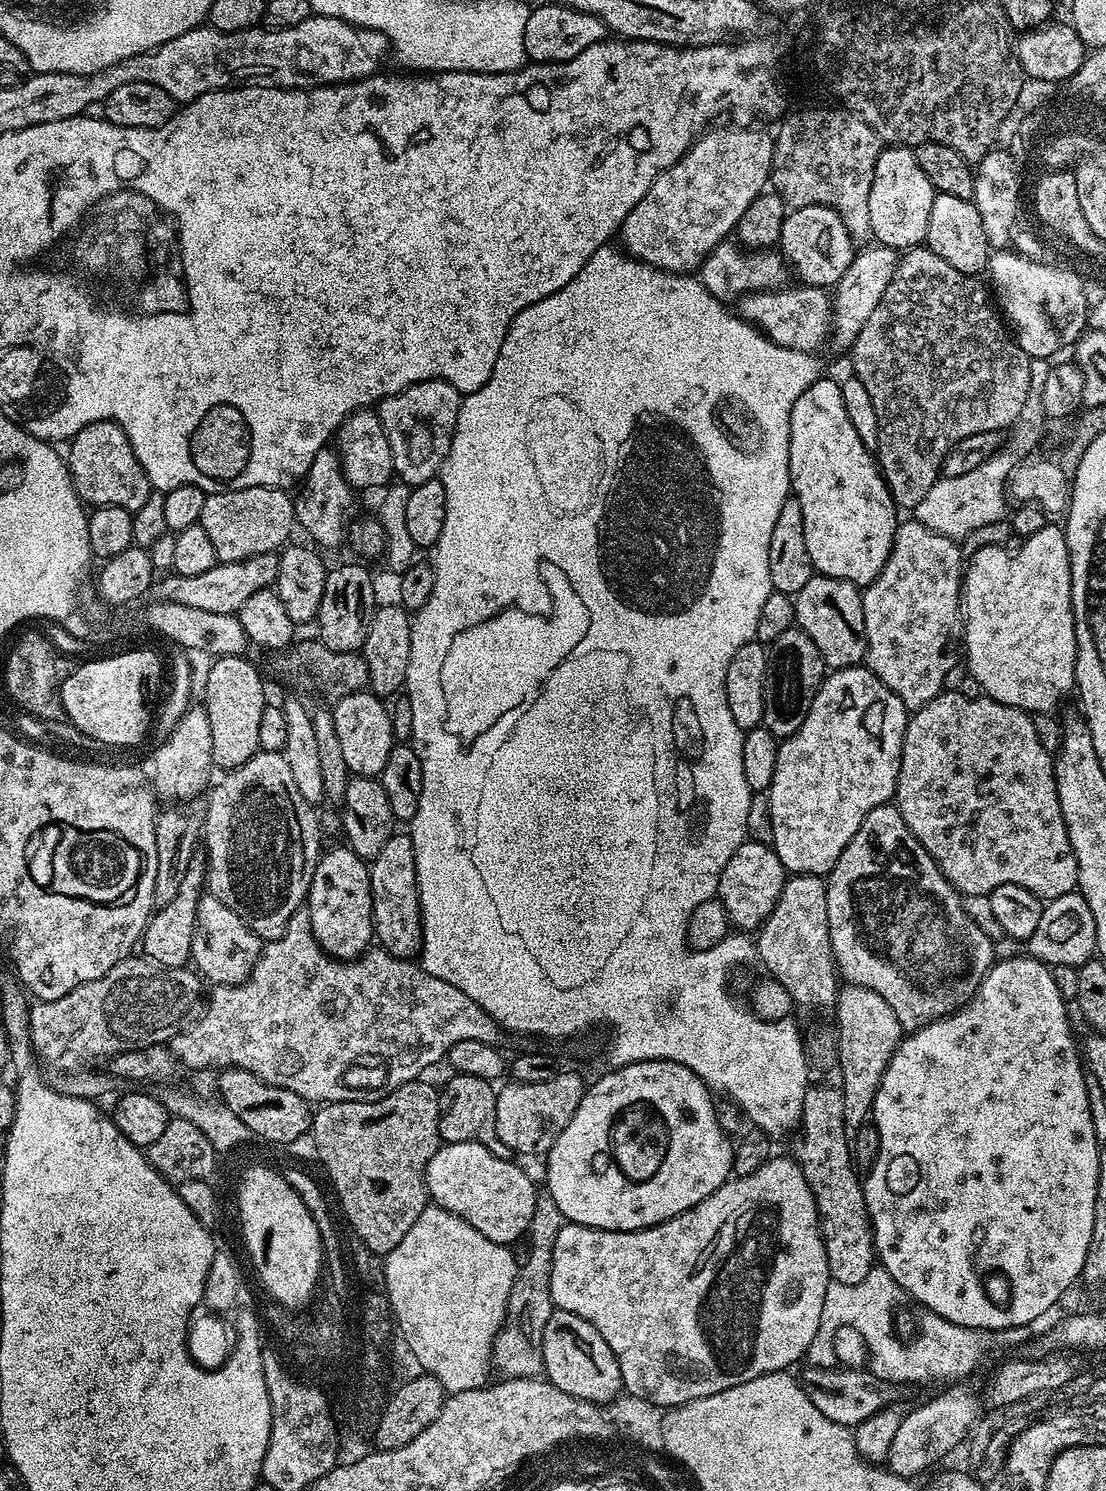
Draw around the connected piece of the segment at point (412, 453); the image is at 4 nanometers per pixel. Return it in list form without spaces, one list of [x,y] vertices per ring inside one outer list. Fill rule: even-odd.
[[[423,380],[379,401],[378,415],[386,430],[392,471],[403,483],[415,486],[437,479],[454,438],[462,394],[445,380]]]

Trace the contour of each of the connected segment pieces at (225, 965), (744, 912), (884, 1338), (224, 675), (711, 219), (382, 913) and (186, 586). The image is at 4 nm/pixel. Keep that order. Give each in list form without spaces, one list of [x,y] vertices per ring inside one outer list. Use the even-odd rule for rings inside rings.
[[[201,895],[194,922],[191,963],[207,983],[209,980],[209,985],[241,984],[256,965],[261,947],[260,937],[252,933],[250,926],[246,926],[246,922],[242,922],[242,918],[238,918],[230,906],[222,903],[217,896]]]
[[[748,838],[734,850],[726,870],[720,875],[718,897],[725,907],[729,925],[736,930],[756,930],[764,919],[774,910],[778,898],[784,889],[786,870],[771,846],[759,844]],[[752,928],[752,929],[748,929]]]
[[[874,1266],[862,1282],[829,1283],[826,1302],[822,1302],[822,1322],[818,1322],[818,1334],[814,1334],[814,1342],[810,1342],[806,1353],[807,1363],[814,1368],[833,1367],[836,1364],[834,1338],[841,1335],[842,1330],[851,1330],[866,1342],[871,1372],[887,1384],[936,1384],[939,1380],[952,1379],[960,1382],[963,1376],[970,1375],[979,1366],[984,1352],[1006,1344],[1024,1344],[1028,1340],[1027,1327],[995,1330],[963,1328],[924,1310],[919,1313],[920,1333],[909,1344],[903,1344],[896,1337],[896,1328],[892,1325],[892,1311],[900,1299],[902,1293],[894,1278],[890,1278],[888,1271],[879,1266]]]
[[[247,655],[215,657],[210,678],[207,679],[206,698],[202,706],[210,718],[212,762],[220,770],[242,766],[242,762],[260,751],[258,729],[266,703],[264,680],[248,659]]]
[[[712,126],[703,134],[696,137],[693,144],[688,147],[686,154],[678,162],[674,162],[674,166],[670,166],[655,180],[650,186],[650,190],[646,190],[646,194],[638,202],[638,206],[634,206],[634,210],[630,210],[630,214],[626,214],[623,224],[620,226],[618,233],[619,243],[622,245],[623,251],[627,252],[629,257],[640,260],[643,264],[649,264],[655,268],[661,268],[663,272],[678,272],[681,274],[692,274],[699,269],[700,263],[711,252],[713,252],[720,243],[729,239],[736,231],[736,224],[742,218],[742,214],[746,214],[746,206],[750,206],[750,202],[754,202],[754,198],[758,198],[761,192],[769,187],[770,177],[772,174],[772,145],[773,137],[767,136],[760,128],[716,128],[720,126]]]
[[[393,834],[386,846],[382,846],[382,850],[378,850],[376,857],[370,861],[368,877],[372,887],[372,926],[379,947],[403,960],[419,957],[424,927],[411,835]]]
[[[276,552],[258,554],[254,558],[246,558],[229,564],[217,562],[210,570],[206,570],[206,574],[197,576],[161,575],[153,583],[150,592],[160,602],[178,606],[194,606],[198,610],[210,610],[210,614],[230,616],[239,613],[242,602],[246,602],[246,598],[250,598],[255,591],[275,585],[279,565],[280,561]]]

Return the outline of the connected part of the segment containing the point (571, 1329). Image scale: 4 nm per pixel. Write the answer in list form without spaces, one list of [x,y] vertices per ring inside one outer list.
[[[553,1311],[550,1322],[546,1322],[546,1334],[542,1334],[542,1358],[543,1375],[558,1386],[558,1390],[574,1398],[604,1406],[607,1400],[615,1401],[621,1395],[618,1358],[614,1358],[614,1350],[610,1350],[606,1338],[602,1338],[586,1318],[578,1318],[578,1314]]]

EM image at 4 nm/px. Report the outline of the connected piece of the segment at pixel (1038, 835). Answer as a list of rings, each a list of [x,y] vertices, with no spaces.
[[[945,690],[930,702],[926,702],[926,706],[915,709],[909,715],[902,742],[902,758],[894,797],[896,809],[902,814],[906,826],[910,826],[914,838],[936,859],[936,865],[942,870],[942,874],[955,886],[956,891],[964,896],[987,896],[998,886],[1007,884],[1026,886],[1026,890],[1030,890],[1045,902],[1054,900],[1067,892],[1077,891],[1078,862],[1074,858],[1066,822],[1062,818],[1062,806],[1058,802],[1053,753],[1047,752],[1042,742],[1038,742],[1038,730],[1034,730],[1034,722],[1029,713],[1023,712],[1021,708],[1006,706],[1002,702],[991,700],[983,694],[975,695],[963,696],[960,692]]]

